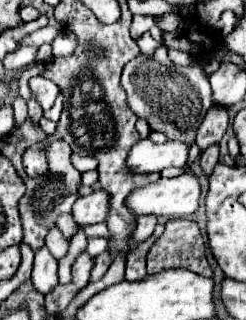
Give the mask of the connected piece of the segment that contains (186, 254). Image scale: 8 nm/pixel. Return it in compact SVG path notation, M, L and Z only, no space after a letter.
M172 219L166 223L164 235L154 243L148 257L148 273L166 269L190 269L202 277L212 277L206 261L204 239L200 229L190 219Z

